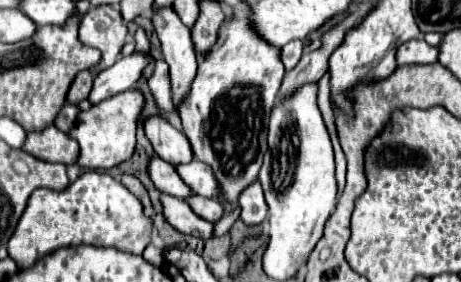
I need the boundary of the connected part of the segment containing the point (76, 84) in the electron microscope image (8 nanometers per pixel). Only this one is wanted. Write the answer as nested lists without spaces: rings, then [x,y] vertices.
[[[88,70],[80,72],[80,74],[74,78],[66,100],[68,100],[70,104],[80,104],[82,100],[86,100],[88,94],[90,94],[90,90],[92,90],[92,82],[94,82],[94,74],[90,74]]]

